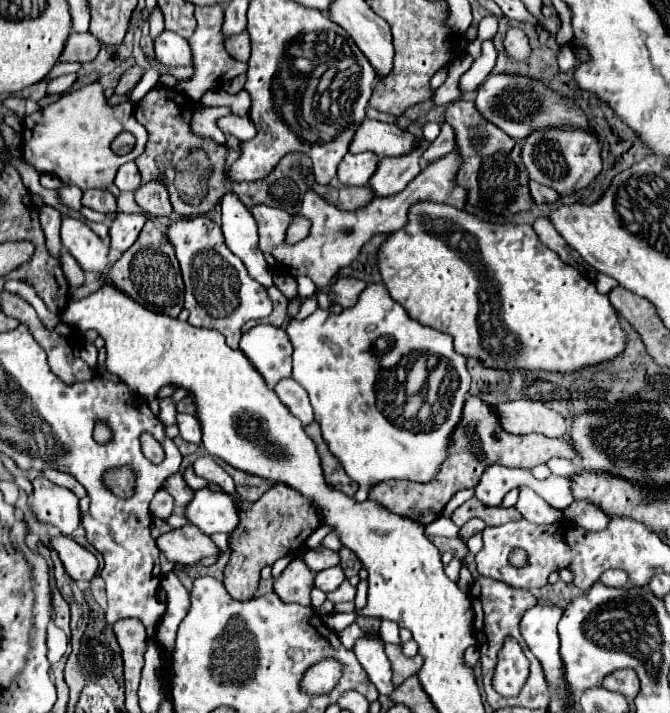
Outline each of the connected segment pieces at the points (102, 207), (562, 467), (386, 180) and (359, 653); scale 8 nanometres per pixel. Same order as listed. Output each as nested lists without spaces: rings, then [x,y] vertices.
[[[88,189],[88,191],[84,191],[82,205],[90,207],[94,211],[100,211],[100,213],[112,213],[112,211],[116,211],[116,199],[106,189]]]
[[[558,457],[548,459],[546,465],[548,465],[548,469],[550,469],[552,473],[556,473],[556,475],[564,475],[564,477],[568,477],[568,475],[580,471],[580,467],[574,465],[572,461],[568,461],[568,459],[558,459]]]
[[[422,141],[416,151],[404,157],[380,159],[376,173],[368,181],[368,187],[372,189],[374,197],[388,197],[400,193],[408,185],[408,181],[412,181],[412,177],[420,173],[424,149],[426,149],[426,141]]]
[[[362,637],[354,645],[354,655],[368,673],[368,679],[376,685],[380,695],[390,695],[396,687],[392,683],[392,663],[384,651],[384,643],[374,637]]]

